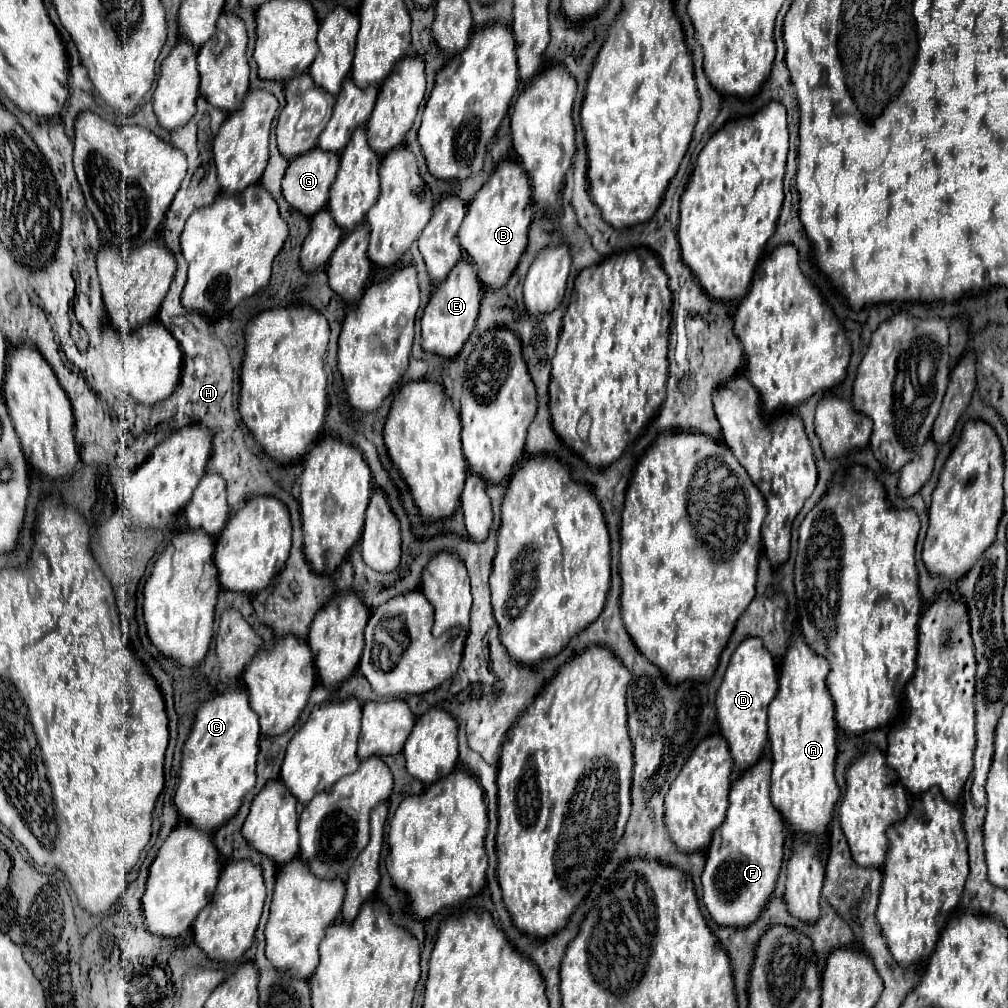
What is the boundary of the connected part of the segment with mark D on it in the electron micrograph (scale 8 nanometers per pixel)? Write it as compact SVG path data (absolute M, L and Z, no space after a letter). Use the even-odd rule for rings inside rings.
M756 636L742 640L730 658L728 670L716 694L720 730L730 744L730 754L734 758L736 770L748 770L748 766L760 760L764 746L768 742L766 712L776 692L778 692L778 668L772 654L764 646L764 642Z

